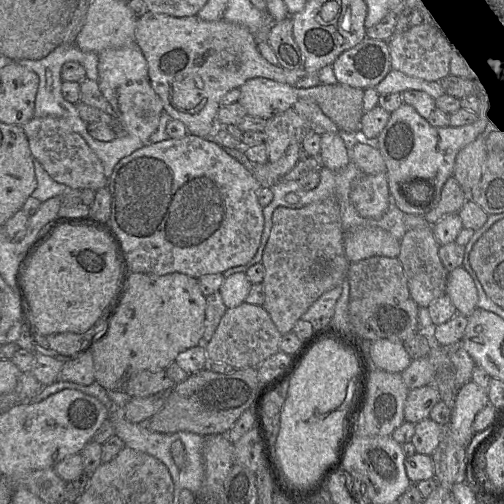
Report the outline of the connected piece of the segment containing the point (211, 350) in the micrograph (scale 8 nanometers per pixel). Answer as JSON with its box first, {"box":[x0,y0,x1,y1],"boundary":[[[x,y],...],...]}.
{"box":[205,303,282,369],"boundary":[[[242,303],[227,309],[212,339],[205,345],[210,362],[221,362],[235,369],[258,368],[269,357],[276,354],[282,339],[270,315],[262,306]]]}

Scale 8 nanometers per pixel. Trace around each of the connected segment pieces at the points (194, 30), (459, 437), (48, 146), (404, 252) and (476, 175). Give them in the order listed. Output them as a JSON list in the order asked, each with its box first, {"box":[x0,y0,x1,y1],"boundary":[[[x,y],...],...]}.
[{"box":[135,12,307,140],"boundary":[[[147,12],[138,17],[135,29],[135,41],[141,48],[147,63],[152,88],[160,97],[164,111],[184,123],[188,134],[212,140],[218,132],[216,124],[221,98],[230,90],[240,88],[247,80],[255,77],[271,79],[291,86],[300,78],[307,76],[303,68],[287,69],[269,63],[257,48],[256,36],[245,26],[226,21],[206,21],[198,15],[174,17],[167,14]]]},{"box":[446,380,488,454],"boundary":[[[472,380],[460,387],[451,411],[450,422],[446,427],[449,428],[453,439],[465,447],[465,454],[466,447],[473,437],[474,418],[488,404],[487,390]]]},{"box":[21,116,108,191],"boundary":[[[34,116],[21,126],[27,136],[33,158],[43,166],[55,182],[78,190],[96,191],[107,187],[108,178],[104,175],[101,161],[81,135],[75,132],[64,119]]]},{"box":[397,225,449,307],"boundary":[[[432,225],[409,229],[400,241],[397,258],[404,269],[411,297],[419,307],[428,307],[435,299],[446,294],[449,272],[439,257],[439,248]]]},{"box":[453,135,487,200],"boundary":[[[484,135],[465,146],[457,155],[453,177],[464,190],[467,200],[471,199],[471,191],[482,178],[487,155]]]}]

